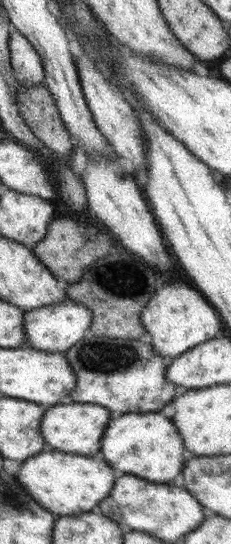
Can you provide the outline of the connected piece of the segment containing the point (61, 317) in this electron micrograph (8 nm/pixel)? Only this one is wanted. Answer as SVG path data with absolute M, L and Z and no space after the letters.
M67 296L60 304L50 307L33 309L24 313L24 329L26 330L27 347L45 351L46 353L65 353L73 345L84 339L90 331L93 313L80 301L74 301Z

